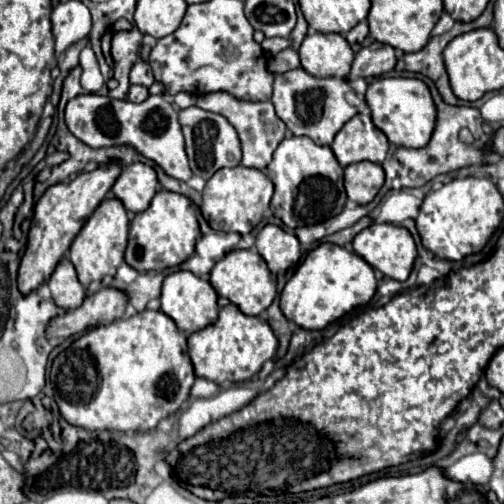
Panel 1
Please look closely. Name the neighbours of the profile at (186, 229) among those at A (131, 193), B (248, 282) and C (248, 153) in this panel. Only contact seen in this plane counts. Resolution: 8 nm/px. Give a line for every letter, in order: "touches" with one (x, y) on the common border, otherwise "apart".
A: touches (148, 205)
B: apart
C: apart

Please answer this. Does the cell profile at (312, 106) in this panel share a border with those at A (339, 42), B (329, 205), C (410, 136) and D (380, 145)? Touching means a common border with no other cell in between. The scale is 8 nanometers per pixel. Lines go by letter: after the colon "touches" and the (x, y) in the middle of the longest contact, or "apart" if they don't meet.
A: touches (322, 77)
B: touches (309, 139)
C: touches (365, 101)
D: touches (345, 123)

